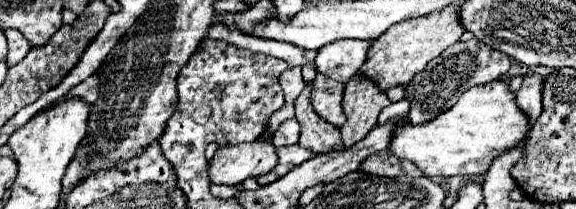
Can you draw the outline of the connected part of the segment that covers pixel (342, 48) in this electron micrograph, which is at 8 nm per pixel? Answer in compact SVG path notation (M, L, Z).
M342 39L340 43L330 43L328 47L320 47L318 57L316 57L316 69L324 75L328 75L334 81L346 83L352 75L356 75L356 71L362 67L362 63L366 61L366 53L370 49L372 43L364 43L364 41L352 41L352 39Z

